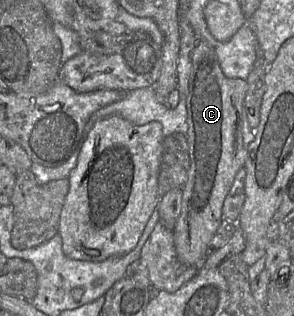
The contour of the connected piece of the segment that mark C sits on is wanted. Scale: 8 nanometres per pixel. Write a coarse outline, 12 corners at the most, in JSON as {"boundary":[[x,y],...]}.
{"boundary":[[198,40],[186,100],[190,166],[174,228],[200,266],[244,168],[248,83]]}

